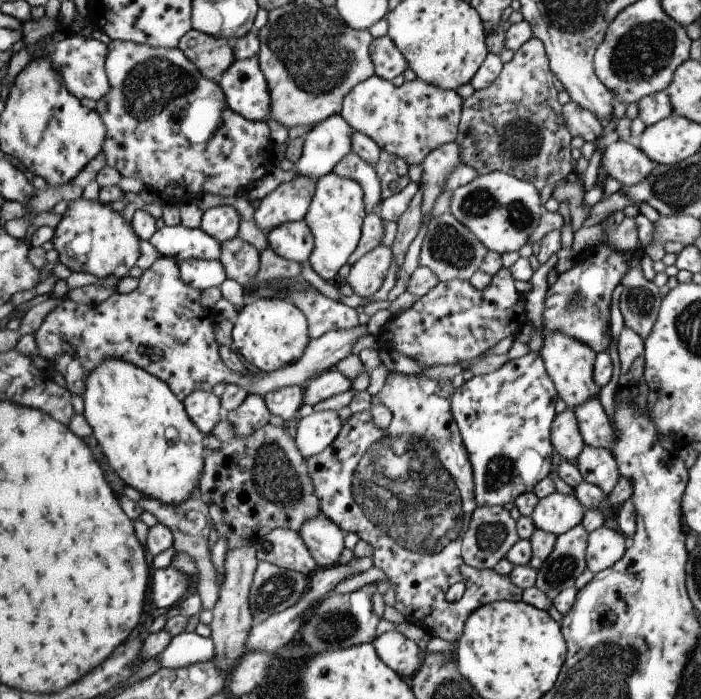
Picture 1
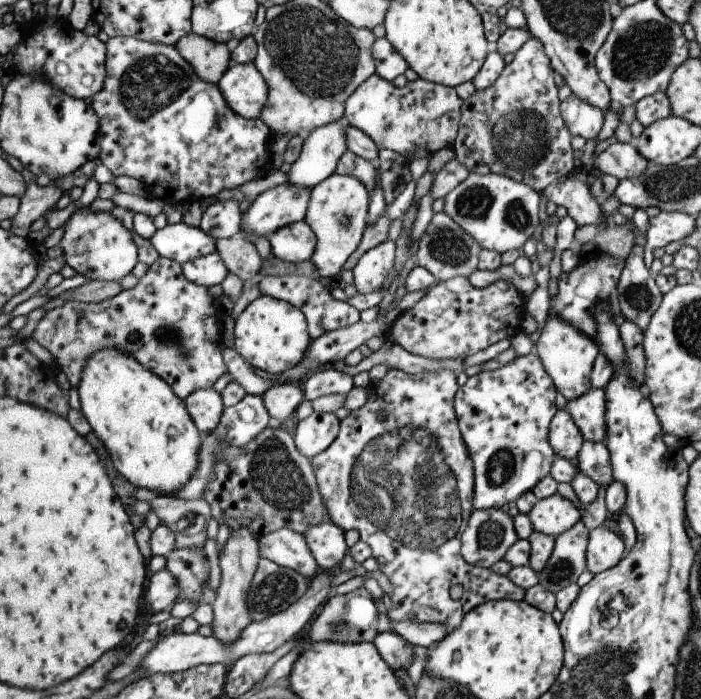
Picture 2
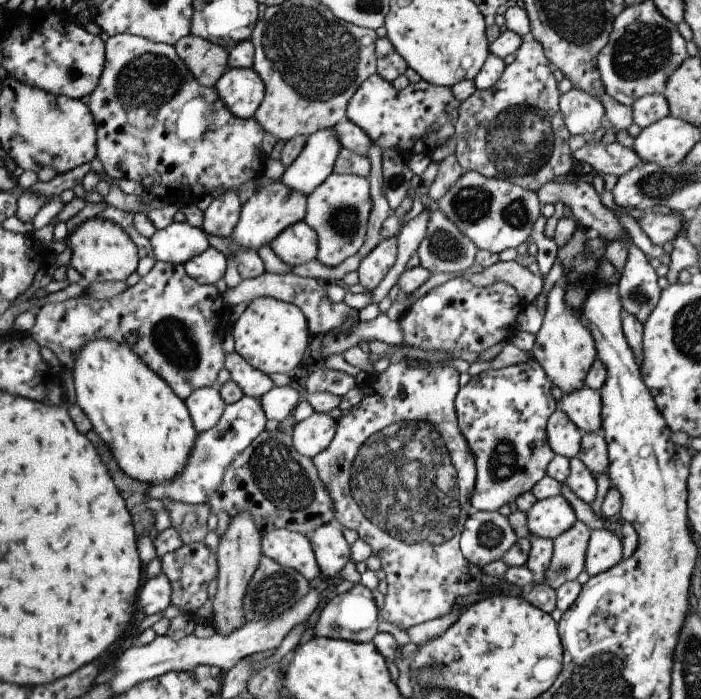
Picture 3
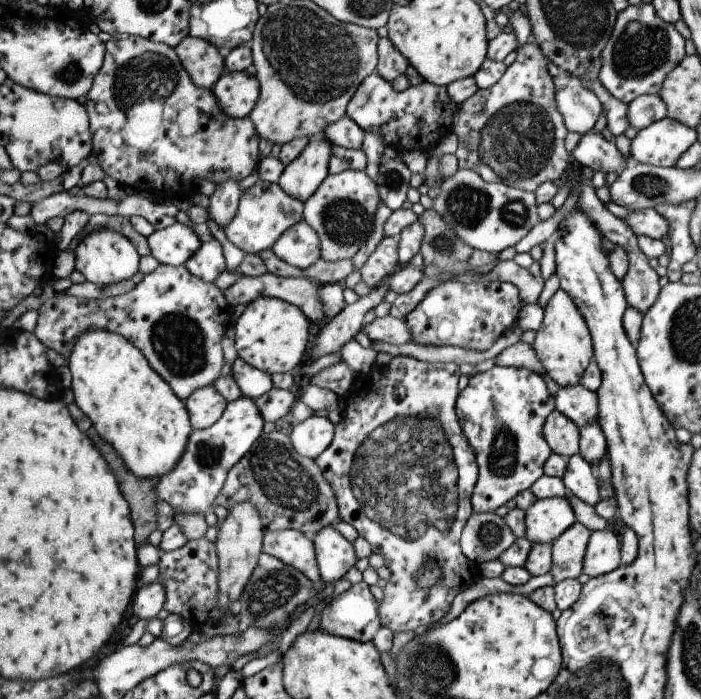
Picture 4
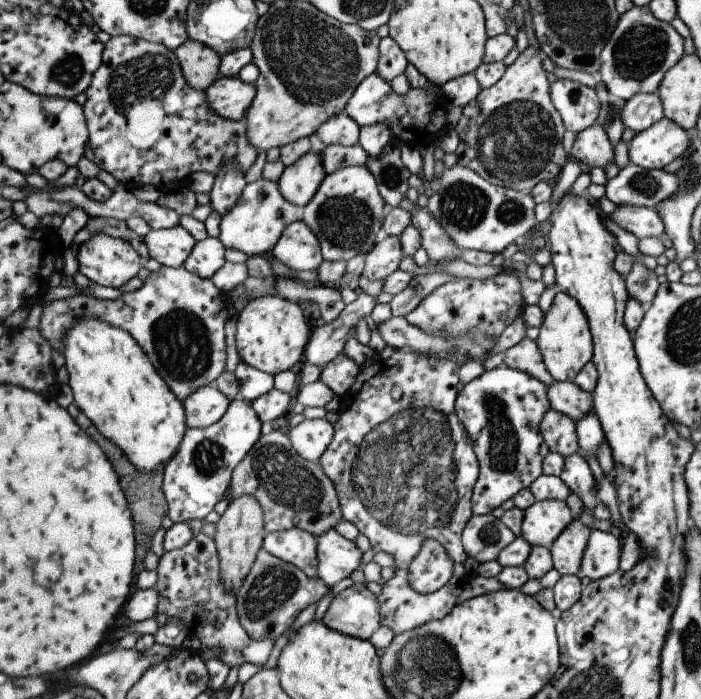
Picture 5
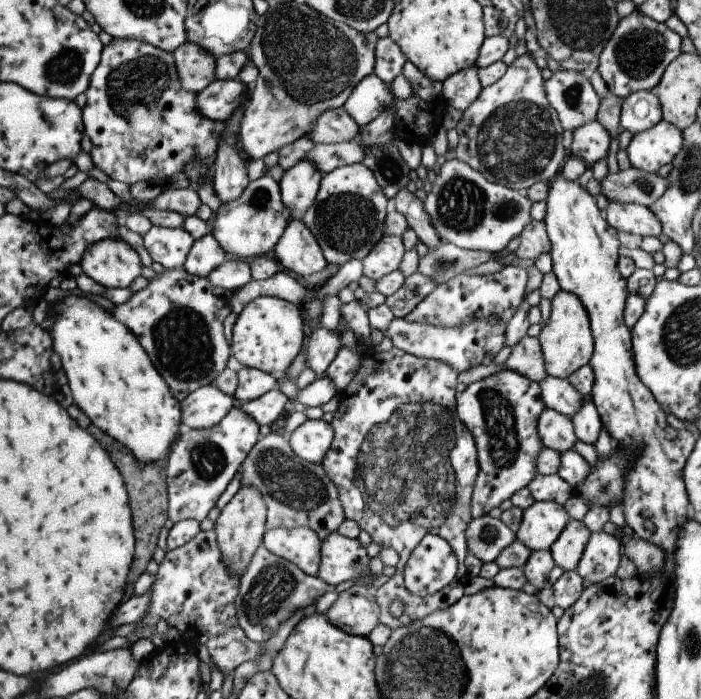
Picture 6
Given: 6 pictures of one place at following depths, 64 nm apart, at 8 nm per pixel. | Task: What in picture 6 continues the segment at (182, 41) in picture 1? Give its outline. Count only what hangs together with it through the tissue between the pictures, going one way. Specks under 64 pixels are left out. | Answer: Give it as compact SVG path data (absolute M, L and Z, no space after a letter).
M184 42L172 52L181 88L201 92L215 76L215 58L193 42Z

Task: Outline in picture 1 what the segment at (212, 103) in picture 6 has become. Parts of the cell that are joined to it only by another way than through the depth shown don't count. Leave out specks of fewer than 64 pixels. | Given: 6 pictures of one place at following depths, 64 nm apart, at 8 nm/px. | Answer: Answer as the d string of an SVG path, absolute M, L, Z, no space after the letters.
M257 56L234 60L218 77L227 106L249 121L269 121L269 90Z

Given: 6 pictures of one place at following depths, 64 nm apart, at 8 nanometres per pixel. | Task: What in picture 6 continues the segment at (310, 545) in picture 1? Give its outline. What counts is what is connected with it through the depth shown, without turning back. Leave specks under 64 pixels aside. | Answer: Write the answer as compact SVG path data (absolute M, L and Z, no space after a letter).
M334 531L320 541L317 577L325 584L331 586L347 580L359 581L359 578L365 578L376 589L388 579L382 573L373 576L369 572L370 558L357 539L346 538Z

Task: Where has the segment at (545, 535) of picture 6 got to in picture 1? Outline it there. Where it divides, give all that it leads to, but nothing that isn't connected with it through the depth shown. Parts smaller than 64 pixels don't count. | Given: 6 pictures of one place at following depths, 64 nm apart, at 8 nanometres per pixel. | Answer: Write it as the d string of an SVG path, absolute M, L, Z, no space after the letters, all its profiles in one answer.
M554 490L538 499L530 517L534 528L559 536L579 523L583 513L584 508L573 494L557 493Z

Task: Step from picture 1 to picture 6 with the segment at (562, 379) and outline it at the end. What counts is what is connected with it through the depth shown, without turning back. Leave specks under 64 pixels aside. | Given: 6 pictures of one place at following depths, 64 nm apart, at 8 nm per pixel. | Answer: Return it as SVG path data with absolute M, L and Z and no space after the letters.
M559 289L550 300L550 312L542 324L536 338L539 341L542 361L547 375L566 379L581 366L588 364L592 350L593 339L589 328L589 317L577 296Z

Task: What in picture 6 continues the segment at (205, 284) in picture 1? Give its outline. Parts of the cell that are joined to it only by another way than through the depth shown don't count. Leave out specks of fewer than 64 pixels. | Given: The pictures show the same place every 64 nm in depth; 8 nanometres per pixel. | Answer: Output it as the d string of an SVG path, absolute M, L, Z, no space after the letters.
M210 234L193 241L187 258L183 261L182 269L197 277L206 277L211 270L215 270L223 260L225 253L221 246Z

